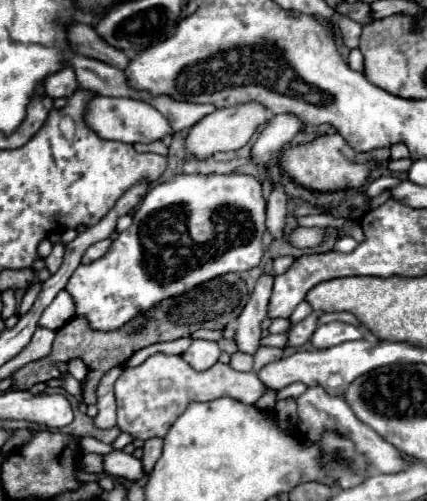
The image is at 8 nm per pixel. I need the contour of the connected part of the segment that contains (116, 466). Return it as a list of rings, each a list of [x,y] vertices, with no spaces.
[[[111,451],[103,455],[103,467],[111,477],[123,477],[129,481],[141,477],[141,461],[133,455],[127,455],[125,451]]]

